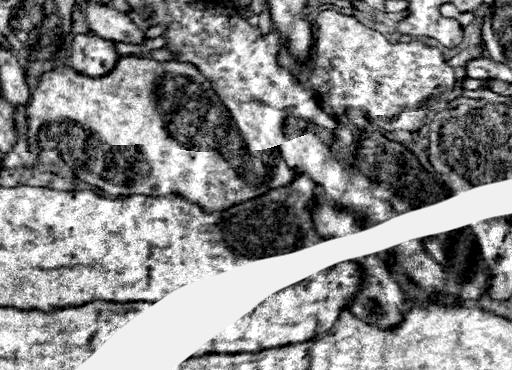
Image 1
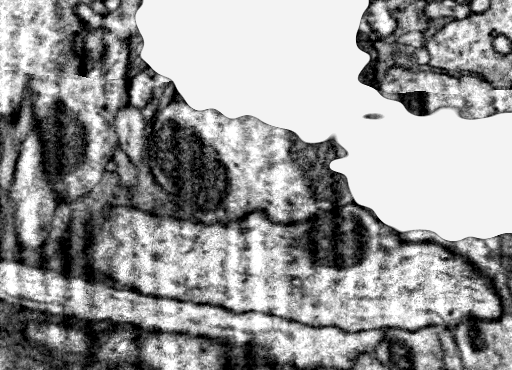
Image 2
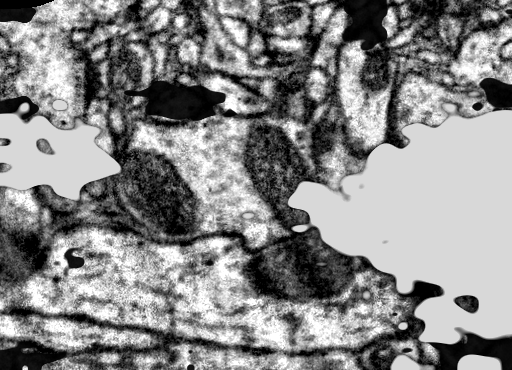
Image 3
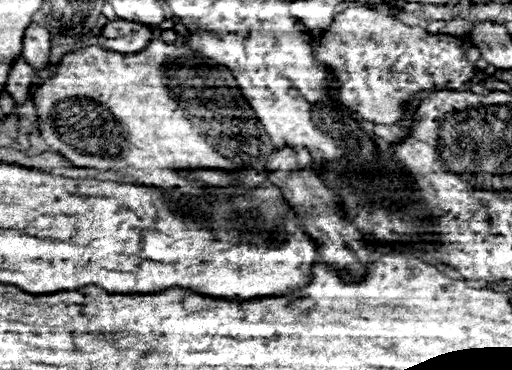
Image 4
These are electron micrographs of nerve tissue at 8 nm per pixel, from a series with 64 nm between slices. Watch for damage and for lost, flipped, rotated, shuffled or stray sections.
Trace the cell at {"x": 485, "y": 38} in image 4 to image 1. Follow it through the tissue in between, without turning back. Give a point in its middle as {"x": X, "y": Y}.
{"x": 478, "y": 68}

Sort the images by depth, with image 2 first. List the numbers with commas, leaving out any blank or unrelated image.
2, 3, 1, 4

